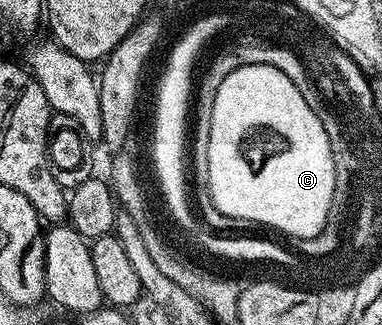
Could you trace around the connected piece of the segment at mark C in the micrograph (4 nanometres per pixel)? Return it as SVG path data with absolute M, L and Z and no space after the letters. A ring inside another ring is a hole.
M243 64L231 67L224 80L213 90L215 92L212 93L211 99L211 134L208 135L208 170L204 173L204 180L210 187L210 200L214 203L215 210L223 212L226 216L231 216L234 220L251 220L254 224L267 224L268 227L275 228L275 233L298 237L300 240L312 239L319 235L328 218L329 208L333 204L336 174L328 136L324 134L324 126L320 122L320 118L316 118L312 106L308 106L308 102L304 102L304 94L300 94L300 90L296 90L296 86L292 86L290 79L284 74L280 74L280 70L263 64Z

